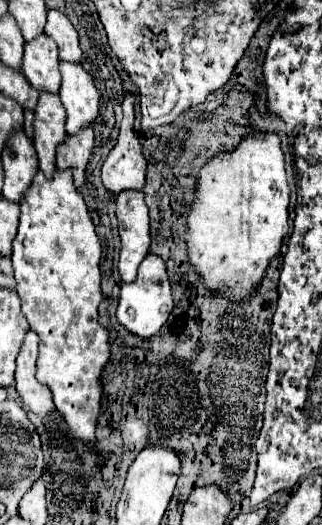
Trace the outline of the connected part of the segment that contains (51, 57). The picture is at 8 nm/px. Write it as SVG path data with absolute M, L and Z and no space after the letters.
M41 35L31 43L25 43L25 57L23 57L23 75L31 83L33 89L49 91L53 95L59 93L59 53L55 43L47 37Z

